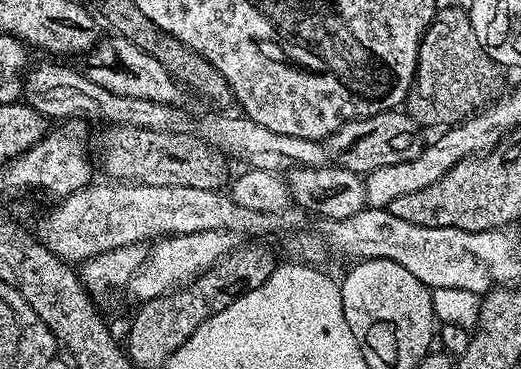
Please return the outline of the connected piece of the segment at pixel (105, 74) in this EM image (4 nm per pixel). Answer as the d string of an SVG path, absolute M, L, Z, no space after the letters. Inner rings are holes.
M111 35L109 39L102 38L88 54L87 67L84 73L92 81L113 94L129 96L129 98L141 98L154 103L178 104L180 84L169 72L147 52L125 40L118 35Z

